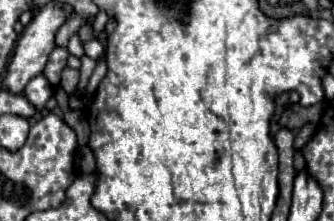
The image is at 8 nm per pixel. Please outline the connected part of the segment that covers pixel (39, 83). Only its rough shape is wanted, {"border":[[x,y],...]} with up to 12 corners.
{"border":[[44,74],[32,78],[24,88],[38,110],[44,108],[54,88]]}

